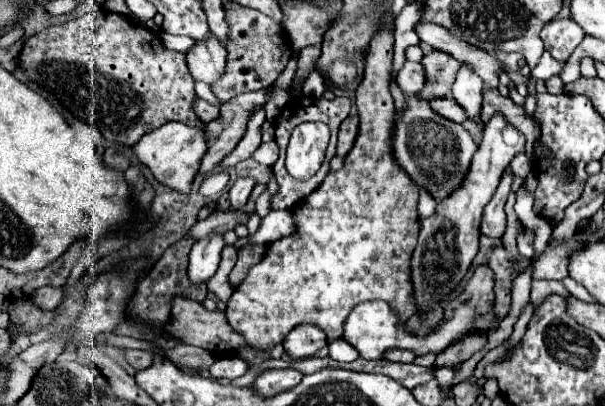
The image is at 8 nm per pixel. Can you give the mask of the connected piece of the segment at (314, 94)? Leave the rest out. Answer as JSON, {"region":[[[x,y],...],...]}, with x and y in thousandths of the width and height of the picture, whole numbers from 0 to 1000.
{"region":[[[517,172],[517,177],[507,187],[504,207],[501,207],[501,232],[516,244],[531,241],[537,222],[540,222],[540,212],[537,212],[531,182],[527,182],[524,172]]]}

